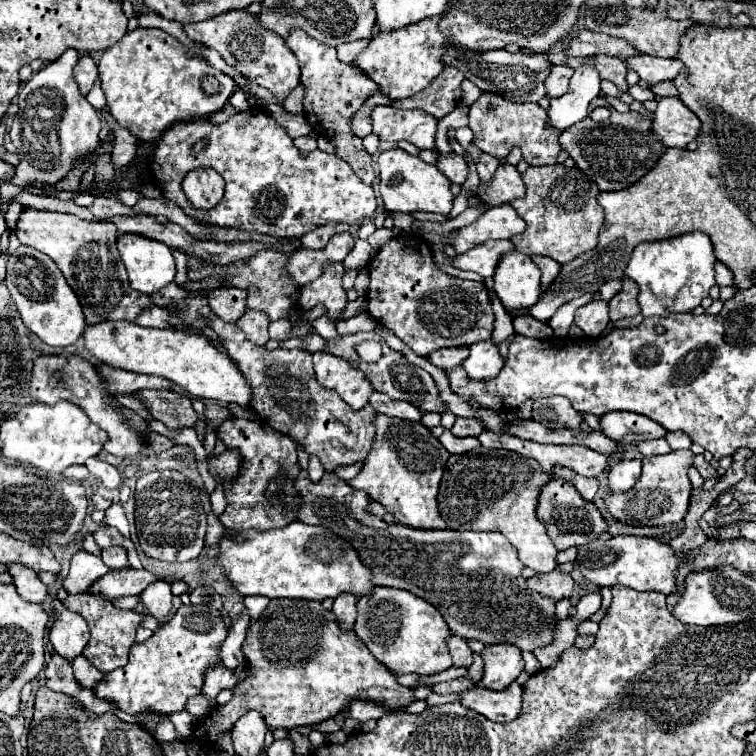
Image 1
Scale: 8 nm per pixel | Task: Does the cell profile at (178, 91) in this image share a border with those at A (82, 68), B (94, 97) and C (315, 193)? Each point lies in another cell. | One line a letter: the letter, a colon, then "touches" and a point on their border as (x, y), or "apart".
A: touches (97, 68)
B: touches (103, 92)
C: touches (180, 123)

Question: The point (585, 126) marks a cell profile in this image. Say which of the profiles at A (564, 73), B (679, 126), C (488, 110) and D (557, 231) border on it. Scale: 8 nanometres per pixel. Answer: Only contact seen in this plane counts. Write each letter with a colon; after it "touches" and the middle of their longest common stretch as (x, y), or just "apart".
A: apart
B: touches (656, 136)
C: touches (559, 142)
D: touches (588, 176)

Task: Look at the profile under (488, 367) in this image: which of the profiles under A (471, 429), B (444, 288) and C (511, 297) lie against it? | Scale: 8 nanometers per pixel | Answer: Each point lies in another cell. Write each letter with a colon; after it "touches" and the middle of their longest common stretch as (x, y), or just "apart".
A: apart
B: touches (479, 342)
C: apart

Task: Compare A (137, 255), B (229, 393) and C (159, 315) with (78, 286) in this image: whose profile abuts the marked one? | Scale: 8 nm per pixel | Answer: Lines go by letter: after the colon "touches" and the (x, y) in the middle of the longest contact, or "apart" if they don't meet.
A: touches (126, 269)
B: touches (112, 319)
C: touches (142, 311)

